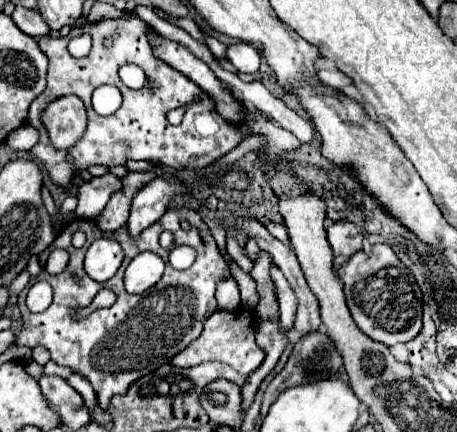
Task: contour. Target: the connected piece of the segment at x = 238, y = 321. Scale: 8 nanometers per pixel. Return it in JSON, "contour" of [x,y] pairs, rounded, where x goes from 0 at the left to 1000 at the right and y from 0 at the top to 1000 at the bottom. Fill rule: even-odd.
{"contour":[[[514,715],[510,725],[470,720],[457,734],[457,743],[449,743],[440,780],[427,785],[422,794],[414,794],[396,817],[387,817],[374,831],[374,845],[422,850],[444,836],[484,836],[484,840],[497,840],[510,854],[527,859],[527,868],[540,873],[549,859],[558,859],[571,845],[571,836],[580,826],[580,817],[558,794],[558,757],[562,757],[562,734],[549,715]],[[519,826],[527,826],[527,831],[519,831]]]}

